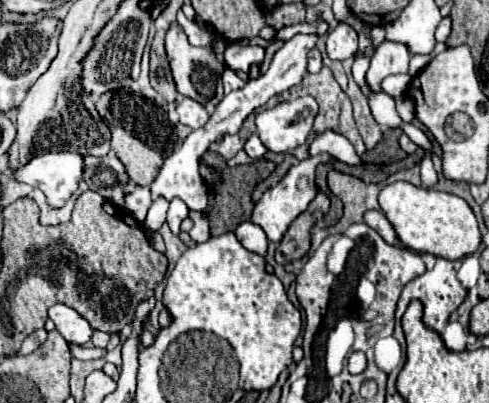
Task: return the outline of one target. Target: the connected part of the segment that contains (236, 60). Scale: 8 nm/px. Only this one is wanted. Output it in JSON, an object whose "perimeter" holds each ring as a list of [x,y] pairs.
{"perimeter":[[[230,45],[224,51],[224,63],[230,69],[248,71],[252,63],[262,63],[262,59],[264,59],[264,49],[262,47],[238,47],[238,45]]]}

